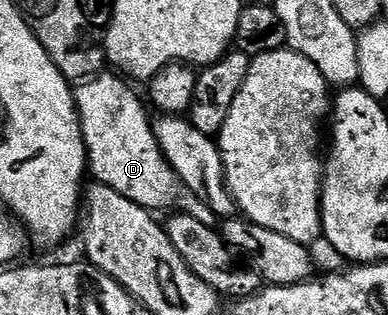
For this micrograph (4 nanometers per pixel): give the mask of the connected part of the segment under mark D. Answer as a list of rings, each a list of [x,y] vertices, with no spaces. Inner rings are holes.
[[[103,72],[73,89],[87,148],[89,173],[94,174],[93,179],[97,183],[110,186],[148,211],[175,210],[181,215],[197,219],[202,226],[217,229],[220,217],[181,182],[165,161],[157,145],[152,120],[149,120],[139,96],[126,83],[123,77],[115,73]]]

